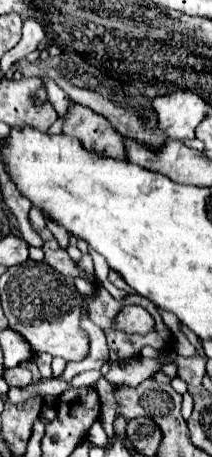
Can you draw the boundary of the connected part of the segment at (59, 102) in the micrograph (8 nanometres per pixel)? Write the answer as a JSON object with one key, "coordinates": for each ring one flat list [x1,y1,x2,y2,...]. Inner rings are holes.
{"coordinates":[[41,78,45,88,47,88,47,94,49,94,49,102,55,106,55,110,59,112,59,116,63,116,67,112,67,102,69,102,69,96,51,80,51,78]]}

